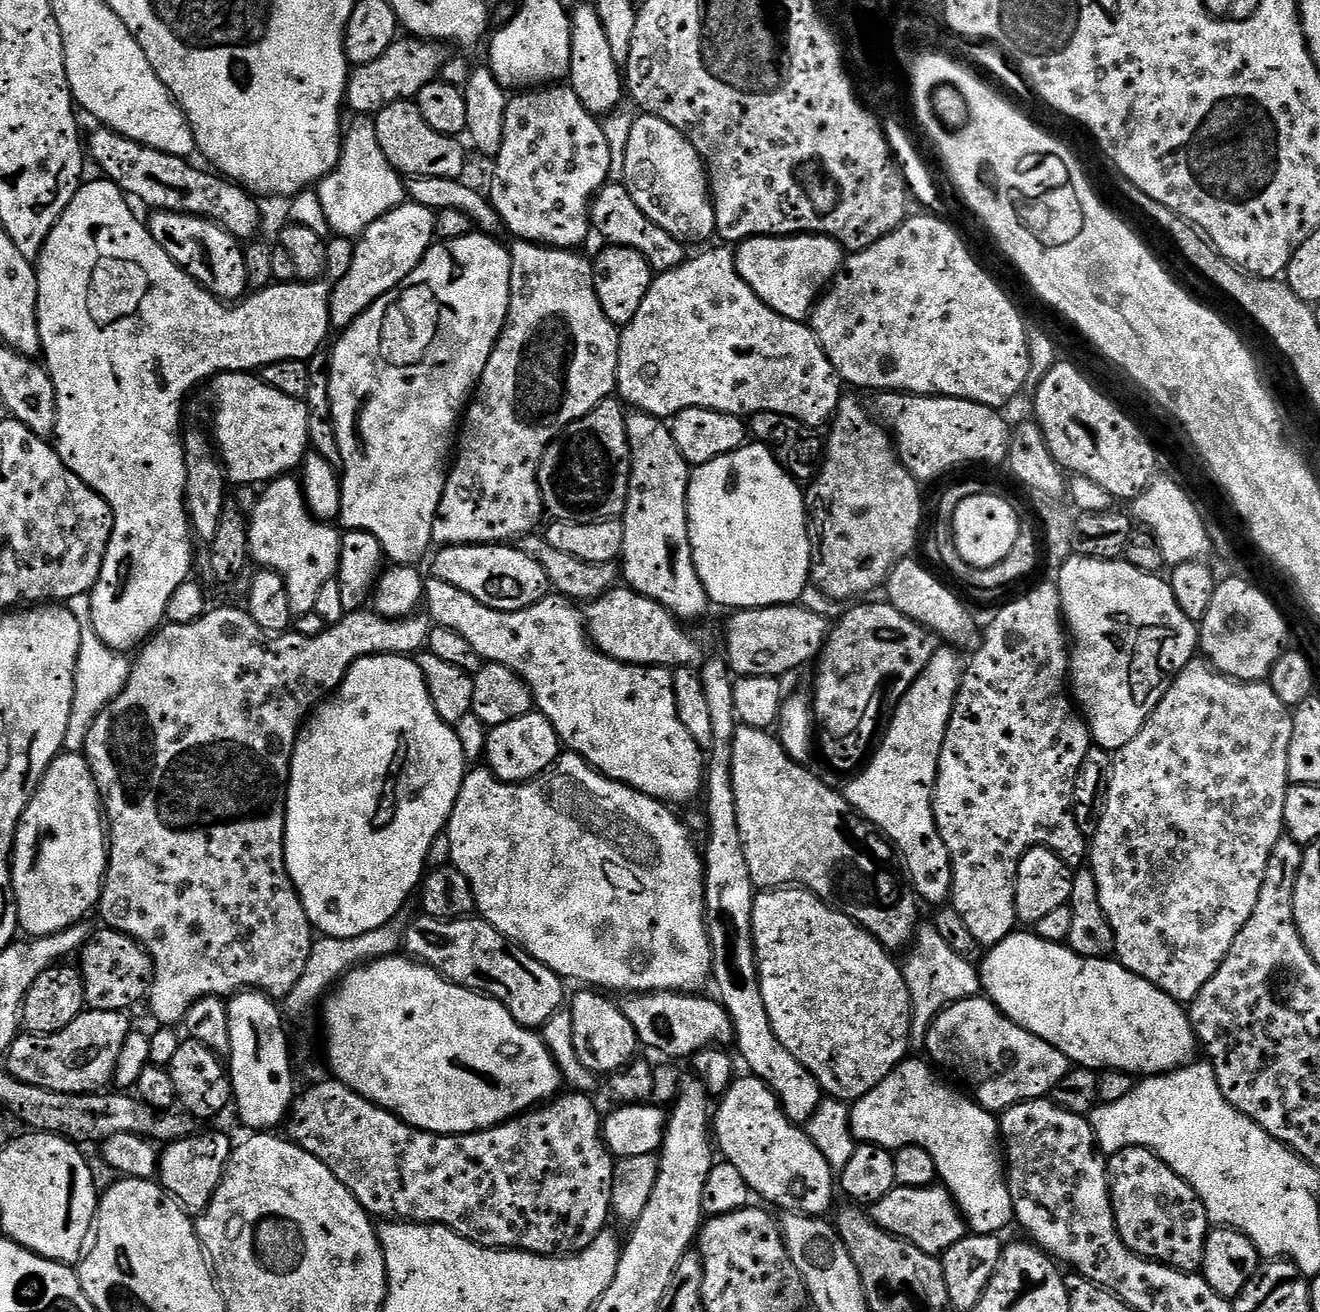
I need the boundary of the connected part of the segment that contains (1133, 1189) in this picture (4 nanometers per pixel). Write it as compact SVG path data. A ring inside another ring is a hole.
M1127 1148L1107 1157L1108 1193L1112 1199L1114 1222L1120 1241L1134 1254L1160 1264L1169 1264L1180 1272L1199 1273L1204 1263L1204 1247L1208 1241L1210 1221L1206 1206L1198 1198L1196 1191L1185 1182L1164 1160L1159 1160L1148 1148Z

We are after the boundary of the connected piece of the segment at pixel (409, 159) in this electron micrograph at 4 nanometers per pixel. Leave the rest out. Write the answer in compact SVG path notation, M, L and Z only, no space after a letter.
M399 100L394 102L375 113L374 119L376 121L376 129L378 130L378 146L382 146L382 154L386 154L390 166L394 166L401 177L425 176L426 178L458 180L465 175L464 162L466 166L466 156L464 160L464 148L460 145L461 141L455 136L438 134L438 130L433 130L426 123L426 118L422 118L418 106L413 101Z

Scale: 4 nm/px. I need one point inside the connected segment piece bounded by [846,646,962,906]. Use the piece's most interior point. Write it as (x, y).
(895, 793)

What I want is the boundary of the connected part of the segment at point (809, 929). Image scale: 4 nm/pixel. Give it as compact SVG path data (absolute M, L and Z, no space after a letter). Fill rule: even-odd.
M785 886L782 888L770 888L756 893L754 902L754 914L752 915L752 941L756 947L756 965L760 971L760 985L762 986L762 998L766 1002L766 1014L770 1014L770 1022L774 1034L798 1058L806 1070L821 1086L821 1089L829 1097L855 1102L861 1100L878 1082L882 1082L898 1067L909 1055L908 1048L912 1044L912 999L910 990L904 981L904 974L899 963L892 961L893 953L883 948L877 940L862 926L858 926L845 912L840 912L832 905L826 904L822 898L818 898L808 888L799 886Z

